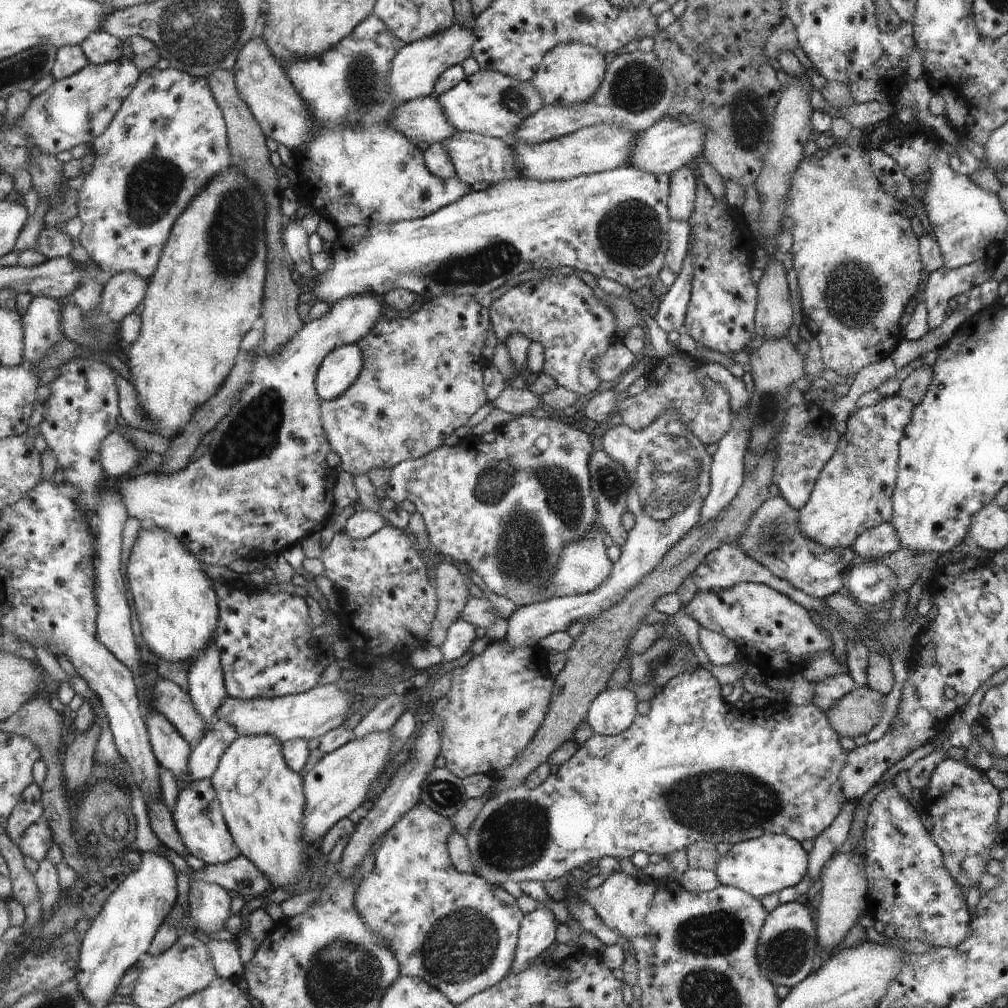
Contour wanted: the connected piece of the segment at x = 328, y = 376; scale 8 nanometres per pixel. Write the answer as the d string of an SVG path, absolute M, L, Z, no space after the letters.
M357 344L345 345L330 351L326 355L326 364L318 375L318 392L322 402L338 399L338 396L348 391L365 366L365 356Z

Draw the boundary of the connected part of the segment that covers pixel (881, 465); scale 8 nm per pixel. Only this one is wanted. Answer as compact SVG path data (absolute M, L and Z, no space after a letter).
M895 394L878 404L863 406L848 417L846 433L820 471L808 502L798 512L806 538L826 548L850 548L862 532L892 520L899 442L914 407L910 400Z

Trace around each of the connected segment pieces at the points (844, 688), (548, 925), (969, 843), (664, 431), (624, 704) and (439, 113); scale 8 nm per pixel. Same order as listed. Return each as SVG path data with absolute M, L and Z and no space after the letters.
M849 673L828 676L824 680L812 682L811 685L814 688L814 702L812 704L818 706L822 712L828 712L834 702L844 698L846 694L852 692L856 687Z
M539 904L532 913L526 914L521 923L520 938L514 956L512 972L524 972L530 964L538 962L538 957L556 942L556 920L544 904Z
M948 757L936 766L928 790L923 794L922 807L928 815L934 840L938 840L942 852L946 852L946 864L950 864L950 872L954 872L954 882L968 892L971 887L978 886L978 878L984 874L986 862L990 860L988 852L996 838L1000 794L984 771L976 770L975 766L970 766L969 759L965 760Z
M676 410L667 411L650 427L640 431L628 428L624 424L611 425L610 429L602 436L601 447L614 462L624 466L626 476L633 482L633 488L629 490L627 496L626 511L630 512L635 518L635 524L628 531L626 542L620 546L620 558L614 562L614 572L610 572L610 578L604 580L594 592L551 597L538 604L519 607L508 619L509 626L502 642L508 644L510 648L536 647L546 636L564 630L567 631L573 622L582 622L582 624L590 622L602 610L606 610L612 604L620 602L626 596L626 592L630 592L640 582L640 578L654 570L662 562L668 550L679 540L684 539L701 520L701 508L704 506L704 500L709 495L712 486L710 467L713 461L712 456L706 452L706 446L698 440L698 436L694 436L694 432L690 432L690 428L686 428L686 424L680 420Z
M610 685L594 698L585 721L594 733L620 735L636 722L636 698L632 692Z
M433 95L405 101L396 108L392 124L408 138L418 142L441 143L458 132L442 110L442 104Z

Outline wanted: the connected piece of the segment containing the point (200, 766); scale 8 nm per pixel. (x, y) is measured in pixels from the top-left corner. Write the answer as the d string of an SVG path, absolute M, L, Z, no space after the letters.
M215 720L202 742L193 749L188 781L213 778L228 748L238 740L240 735L228 720Z

